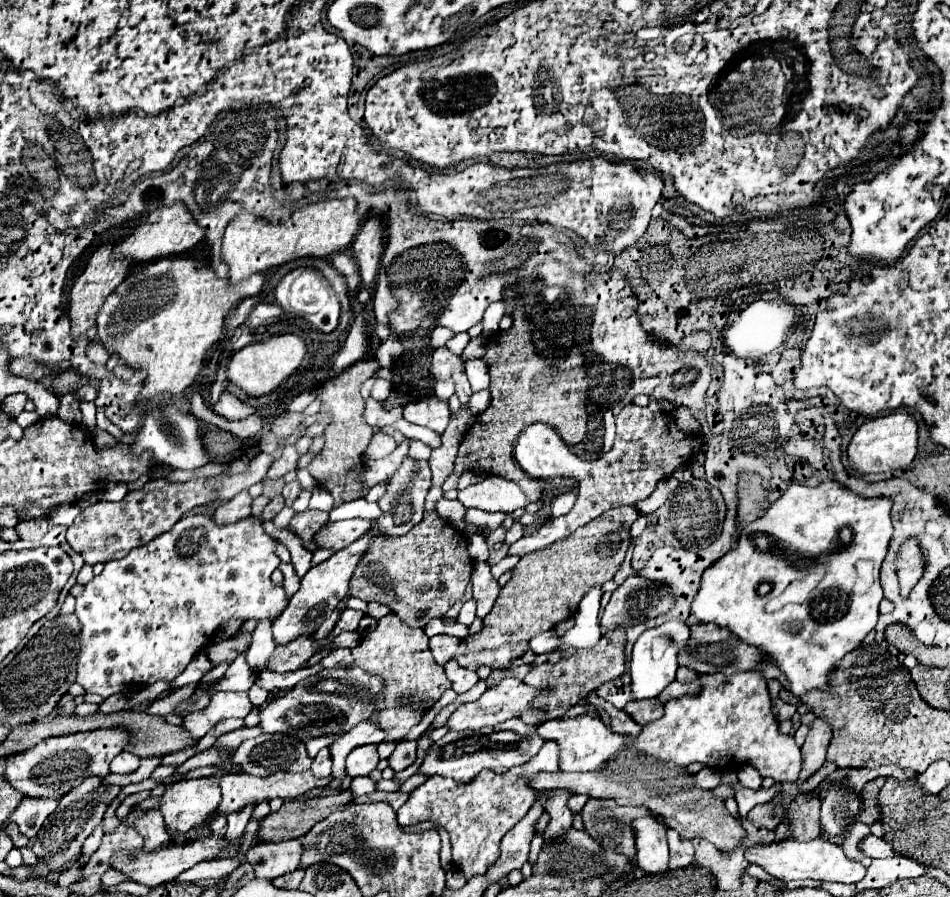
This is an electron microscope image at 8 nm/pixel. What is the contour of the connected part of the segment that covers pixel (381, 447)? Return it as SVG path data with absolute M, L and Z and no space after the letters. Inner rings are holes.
M374 433L366 451L364 451L364 457L366 459L382 459L386 457L388 453L392 453L396 449L396 441L390 437L390 435L384 435L384 433Z

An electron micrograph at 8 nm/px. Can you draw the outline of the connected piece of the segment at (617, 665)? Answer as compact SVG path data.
M618 627L616 631L608 631L602 635L602 639L598 641L598 645L594 645L592 649L578 649L572 657L564 657L558 663L542 663L530 669L530 673L526 675L524 683L526 685L534 685L534 687L542 687L542 689L550 689L550 693L540 695L532 707L534 709L544 709L548 711L548 719L556 719L560 715L566 713L568 707L576 705L580 699L586 699L586 695L590 691L596 691L602 683L616 679L624 673L624 629Z

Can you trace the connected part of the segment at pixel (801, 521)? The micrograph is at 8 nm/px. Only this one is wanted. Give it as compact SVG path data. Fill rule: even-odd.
M824 481L818 487L792 485L768 507L764 517L744 527L734 549L702 573L700 589L692 601L692 615L700 623L724 627L742 643L764 651L786 675L794 697L802 697L814 689L828 689L828 677L836 669L836 663L860 647L864 637L876 627L878 605L884 597L880 565L892 537L890 507L892 501L888 497L864 499L836 481ZM756 533L768 535L788 555L822 555L826 561L824 577L802 603L784 603L782 595L790 583L804 581L816 565L796 569L778 553L760 551L754 545ZM760 583L772 585L766 597L756 593Z

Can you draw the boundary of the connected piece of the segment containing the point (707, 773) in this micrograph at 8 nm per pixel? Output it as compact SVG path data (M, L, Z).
M704 767L694 775L694 787L698 789L714 789L718 783L720 783L720 773L708 767Z

